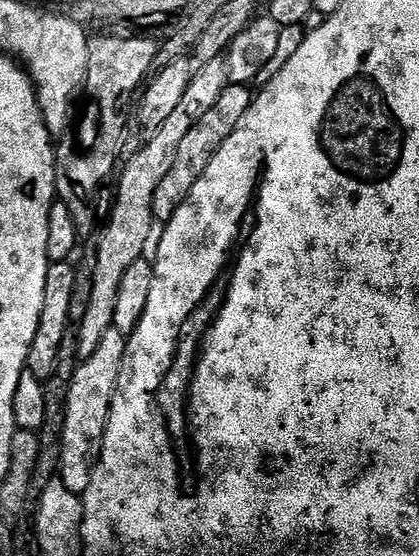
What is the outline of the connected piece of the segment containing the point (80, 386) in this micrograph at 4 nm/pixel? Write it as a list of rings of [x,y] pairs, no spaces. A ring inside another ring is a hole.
[[[112,328],[101,336],[101,342],[92,354],[82,359],[83,363],[75,370],[71,378],[71,387],[67,390],[67,411],[63,414],[63,447],[59,450],[59,478],[71,496],[81,496],[89,488],[91,473],[99,460],[99,453],[103,447],[103,437],[107,427],[107,417],[111,415],[111,401],[119,385],[119,373],[123,357],[127,351],[127,338],[120,330]]]

